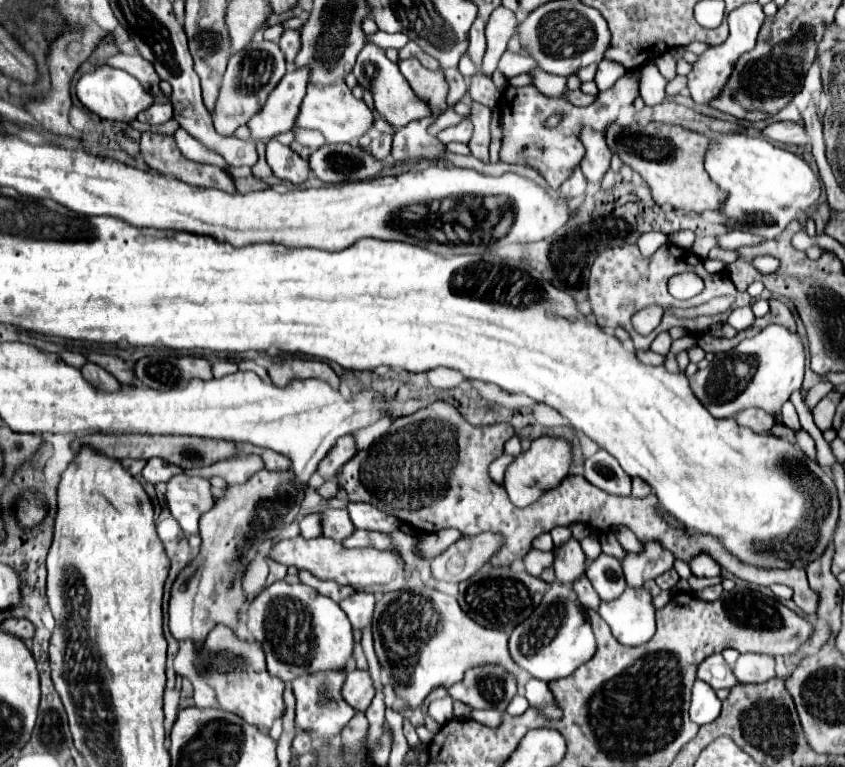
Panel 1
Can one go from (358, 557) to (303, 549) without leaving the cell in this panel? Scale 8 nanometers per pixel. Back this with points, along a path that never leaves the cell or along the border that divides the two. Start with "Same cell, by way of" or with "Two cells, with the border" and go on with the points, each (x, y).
Same cell, by way of (330, 559)

